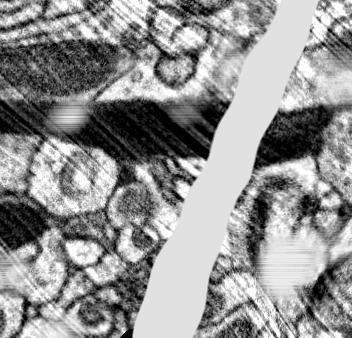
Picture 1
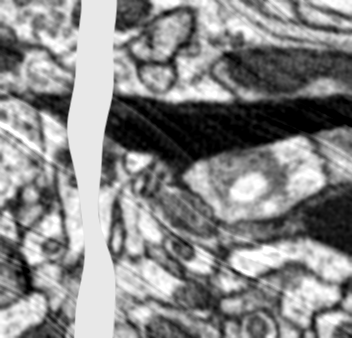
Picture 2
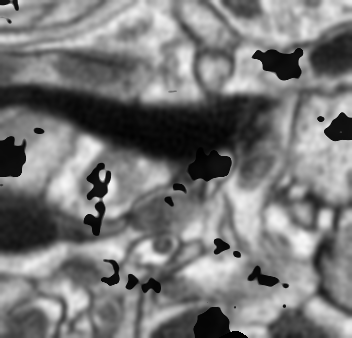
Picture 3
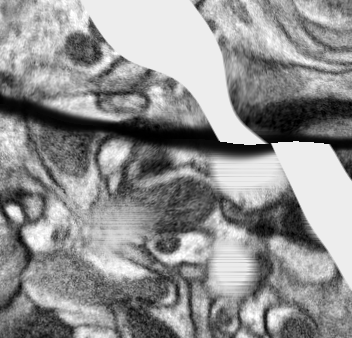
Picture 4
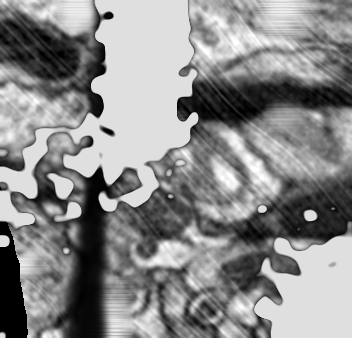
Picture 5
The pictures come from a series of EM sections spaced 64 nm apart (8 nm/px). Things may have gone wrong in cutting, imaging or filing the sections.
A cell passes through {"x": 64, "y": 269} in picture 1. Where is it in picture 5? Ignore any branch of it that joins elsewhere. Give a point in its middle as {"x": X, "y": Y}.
{"x": 243, "y": 309}

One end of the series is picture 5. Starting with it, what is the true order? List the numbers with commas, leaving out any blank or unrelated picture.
5, 4, 3, 2, 1

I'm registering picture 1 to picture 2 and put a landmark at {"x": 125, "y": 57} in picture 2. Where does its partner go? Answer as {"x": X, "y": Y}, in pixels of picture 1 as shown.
{"x": 205, "y": 39}

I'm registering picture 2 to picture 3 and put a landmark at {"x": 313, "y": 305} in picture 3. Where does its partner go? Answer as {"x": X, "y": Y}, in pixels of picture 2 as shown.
{"x": 36, "y": 300}

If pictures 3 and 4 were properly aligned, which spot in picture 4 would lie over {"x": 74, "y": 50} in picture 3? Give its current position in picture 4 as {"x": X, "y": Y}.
{"x": 282, "y": 58}

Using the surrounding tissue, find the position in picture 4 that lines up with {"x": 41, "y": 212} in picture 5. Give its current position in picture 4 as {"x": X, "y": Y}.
{"x": 2, "y": 212}

